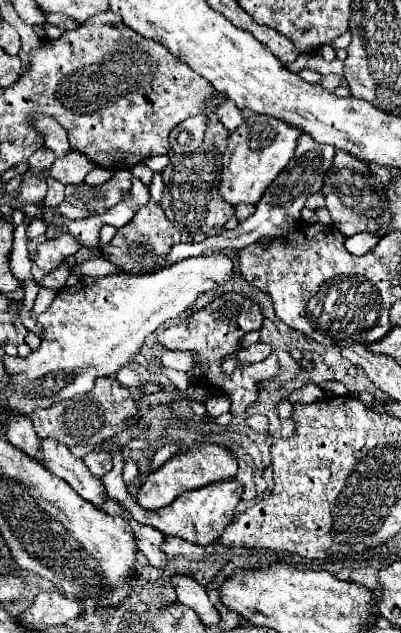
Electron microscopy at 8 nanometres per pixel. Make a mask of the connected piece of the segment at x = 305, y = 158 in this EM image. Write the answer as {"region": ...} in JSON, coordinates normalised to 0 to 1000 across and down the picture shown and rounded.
{"region":[[[751,213],[741,223],[736,248],[726,251],[726,254],[736,254],[736,264],[696,273],[686,289],[676,289],[666,295],[666,302],[656,305],[656,311],[646,314],[641,333],[621,346],[601,349],[596,359],[586,359],[581,365],[561,365],[551,371],[516,374],[506,384],[436,384],[426,390],[426,397],[411,403],[406,419],[397,419],[397,422],[421,422],[426,415],[441,415],[441,412],[471,409],[471,406],[491,406],[491,403],[516,403],[521,397],[526,400],[536,400],[536,397],[596,397],[626,384],[641,384],[656,374],[696,374],[696,371],[716,371],[721,365],[736,365],[736,359],[751,355],[751,330],[761,327],[766,311],[776,305],[800,302],[805,276],[815,273],[830,245],[835,245],[835,232],[786,226],[786,220],[776,220],[776,213]]]}

